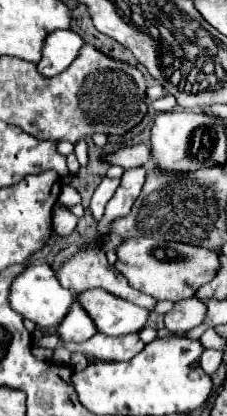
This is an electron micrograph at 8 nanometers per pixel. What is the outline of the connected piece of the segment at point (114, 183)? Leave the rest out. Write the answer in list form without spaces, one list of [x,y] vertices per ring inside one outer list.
[[[103,178],[103,182],[97,186],[93,198],[91,198],[91,214],[95,220],[101,220],[105,206],[109,202],[109,198],[113,196],[113,192],[119,186],[119,178]]]

